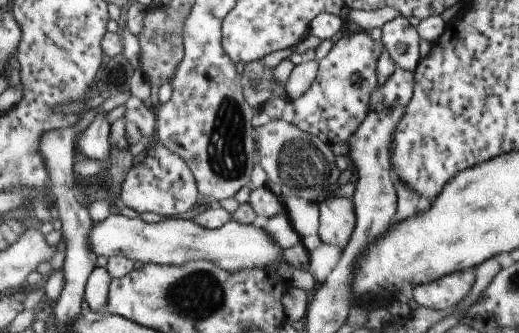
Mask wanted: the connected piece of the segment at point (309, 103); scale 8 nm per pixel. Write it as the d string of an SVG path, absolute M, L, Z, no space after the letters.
M367 32L353 33L353 35L334 40L329 53L317 62L316 75L309 88L299 98L289 100L293 108L291 124L300 131L317 137L329 147L347 142L368 115L369 99L378 85L376 83L376 66L381 53L382 47L375 45Z

